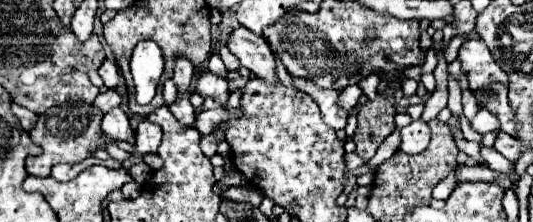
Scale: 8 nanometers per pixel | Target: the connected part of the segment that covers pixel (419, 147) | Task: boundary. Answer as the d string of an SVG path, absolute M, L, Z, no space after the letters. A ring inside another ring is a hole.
M422 119L412 121L408 127L402 127L400 135L402 135L400 149L404 153L408 153L408 155L422 153L428 147L428 143L430 143L430 129L428 129L428 125Z

